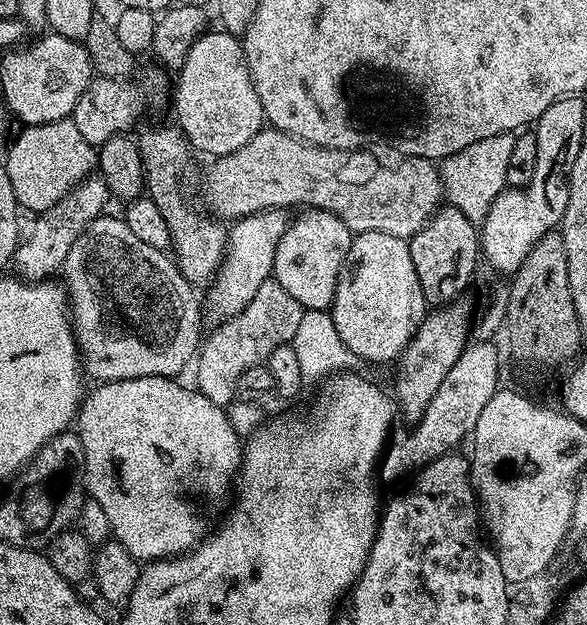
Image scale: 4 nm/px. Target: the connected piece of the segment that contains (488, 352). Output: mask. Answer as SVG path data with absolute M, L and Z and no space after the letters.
M492 342L480 343L484 344L469 343L468 347L462 350L458 362L450 366L450 374L446 374L446 378L442 378L442 386L434 390L430 406L426 406L422 418L415 421L413 428L416 429L398 437L397 440L395 437L387 445L378 464L379 479L381 476L384 480L396 480L407 472L415 473L438 457L459 449L459 444L471 437L472 431L478 426L478 418L482 415L486 402L490 402L490 398L494 398L494 394L501 387L500 352Z

